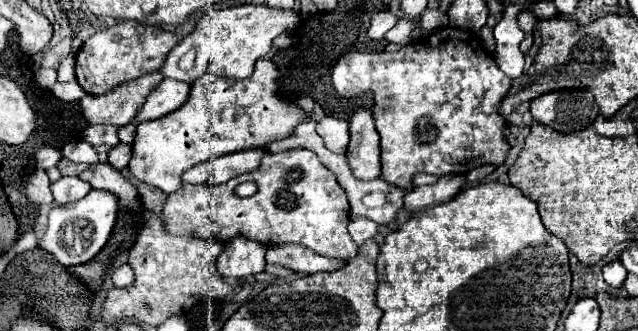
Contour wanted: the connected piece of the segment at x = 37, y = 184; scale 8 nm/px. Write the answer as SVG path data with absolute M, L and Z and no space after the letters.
M35 170L33 174L29 174L25 194L35 204L53 202L53 196L51 196L51 190L49 190L49 178L47 178L45 170Z

